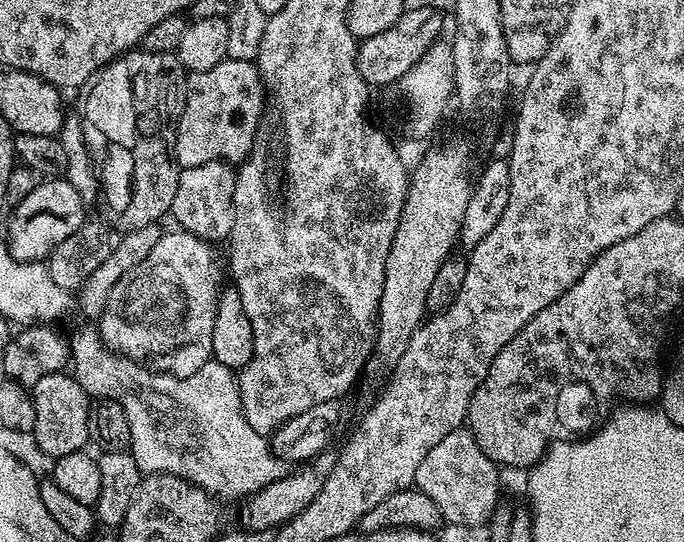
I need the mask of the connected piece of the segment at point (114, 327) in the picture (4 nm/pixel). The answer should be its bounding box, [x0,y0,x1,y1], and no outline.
[98,230,222,376]

